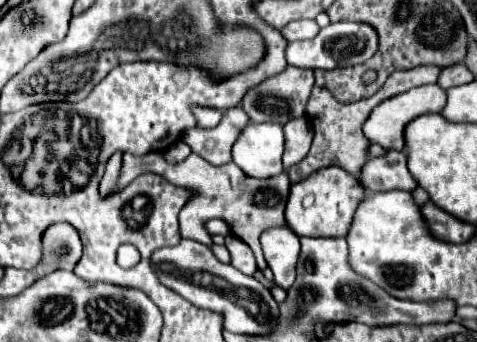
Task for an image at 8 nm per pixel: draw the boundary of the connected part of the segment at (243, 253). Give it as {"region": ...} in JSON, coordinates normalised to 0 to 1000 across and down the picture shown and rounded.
{"region":[[[480,687],[472,705],[476,705],[472,716],[488,751],[484,775],[514,804],[530,804],[539,792],[539,775],[535,775],[535,746],[526,740],[526,728],[501,693],[488,693],[488,687]]]}

